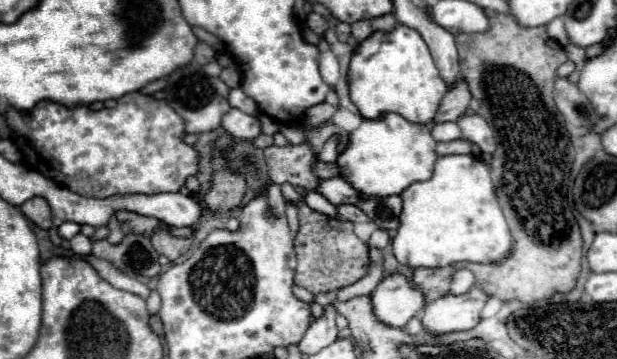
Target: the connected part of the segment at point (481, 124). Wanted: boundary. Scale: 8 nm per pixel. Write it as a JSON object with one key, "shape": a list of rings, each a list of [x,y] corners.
{"shape":[[[462,115],[458,121],[458,127],[462,129],[464,139],[478,145],[482,153],[492,153],[496,149],[496,141],[492,135],[492,129],[480,115]]]}

